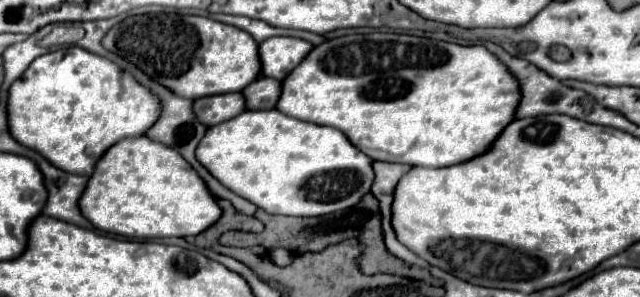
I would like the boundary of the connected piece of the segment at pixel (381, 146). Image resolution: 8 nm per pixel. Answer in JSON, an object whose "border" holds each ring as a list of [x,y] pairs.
{"border":[[[367,33],[367,35],[343,35],[329,39],[321,45],[317,45],[303,63],[289,73],[289,77],[283,81],[283,91],[277,103],[277,109],[289,117],[297,117],[301,121],[309,121],[315,125],[329,125],[347,135],[347,139],[365,155],[369,155],[375,161],[389,161],[389,163],[405,163],[411,167],[423,165],[423,167],[451,167],[457,163],[469,161],[469,157],[483,155],[489,151],[491,143],[497,141],[497,135],[501,135],[501,129],[505,129],[513,115],[513,107],[517,107],[517,99],[521,99],[521,91],[517,91],[517,83],[513,83],[513,75],[505,71],[505,65],[483,45],[455,45],[445,41],[433,41],[425,37],[413,37],[413,35],[401,35],[401,33]]]}

